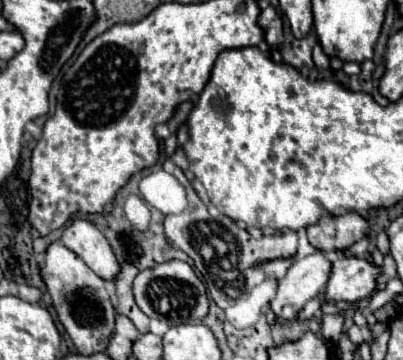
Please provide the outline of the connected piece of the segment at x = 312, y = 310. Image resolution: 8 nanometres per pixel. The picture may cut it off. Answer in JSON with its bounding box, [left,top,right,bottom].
[300,298,322,319]

